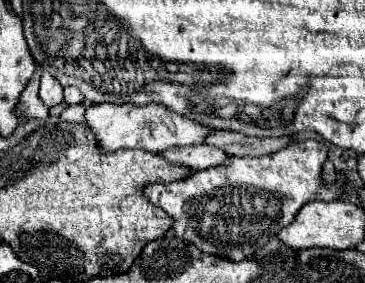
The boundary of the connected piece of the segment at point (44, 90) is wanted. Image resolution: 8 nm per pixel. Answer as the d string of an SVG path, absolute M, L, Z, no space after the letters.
M42 72L38 96L48 108L52 108L52 106L62 102L62 98L64 98L62 96L62 86L60 86L60 82L56 82L56 78L50 72Z

